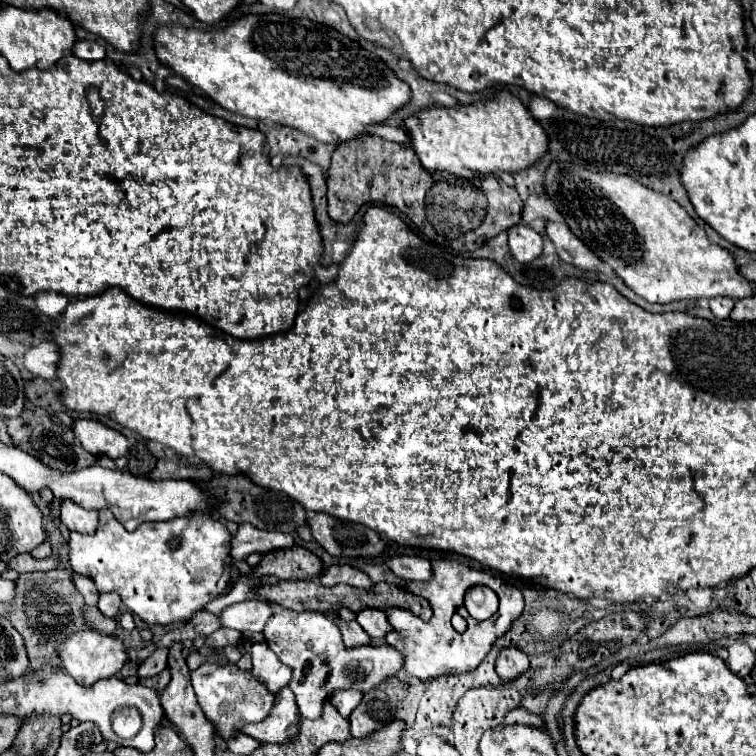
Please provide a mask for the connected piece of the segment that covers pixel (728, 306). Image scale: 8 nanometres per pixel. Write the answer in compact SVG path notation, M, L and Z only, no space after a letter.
M712 298L710 300L710 310L718 316L718 318L728 318L730 316L730 312L732 312L732 308L734 308L734 300L732 298Z

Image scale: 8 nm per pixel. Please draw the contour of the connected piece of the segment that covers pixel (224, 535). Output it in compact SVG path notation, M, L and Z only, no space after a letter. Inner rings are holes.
M106 508L100 510L100 522L98 522L98 528L92 536L88 534L80 534L80 532L70 532L70 540L68 540L68 546L70 546L70 552L68 552L68 558L70 558L70 566L74 572L82 574L82 576L90 576L94 582L96 582L96 588L98 592L116 592L120 594L122 602L128 606L130 612L138 614L144 622L152 622L152 624L174 624L174 622L184 622L184 620L190 620L196 612L200 612L200 608L214 600L216 596L220 596L226 586L228 586L228 580L230 580L230 534L226 530L226 526L220 522L220 520L214 520L210 518L206 512L192 512L184 518L172 518L172 520L166 520L166 522L148 522L148 524L142 524L140 528L136 528L134 532L126 532L126 528L112 516L112 512L108 512ZM172 538L178 538L180 540L180 548L178 550L170 550L168 548L168 542Z

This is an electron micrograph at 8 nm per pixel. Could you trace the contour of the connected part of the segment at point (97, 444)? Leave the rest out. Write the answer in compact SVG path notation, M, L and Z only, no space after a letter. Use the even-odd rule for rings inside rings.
M74 418L74 422L72 422L72 432L76 434L76 438L80 440L80 444L88 450L88 452L92 452L92 454L106 454L106 456L110 456L110 458L120 458L120 456L126 456L128 454L128 450L130 450L130 444L128 444L128 440L120 434L120 432L116 432L116 430L112 430L112 428L108 428L108 426L104 426L102 422L98 422L98 420L90 420L90 418Z

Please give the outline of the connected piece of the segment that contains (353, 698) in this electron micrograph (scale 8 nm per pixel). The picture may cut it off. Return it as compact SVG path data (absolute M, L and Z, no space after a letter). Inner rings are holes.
M340 690L340 692L332 692L330 696L330 704L344 716L348 718L352 708L356 708L360 704L362 694L360 692L352 692L352 690Z

